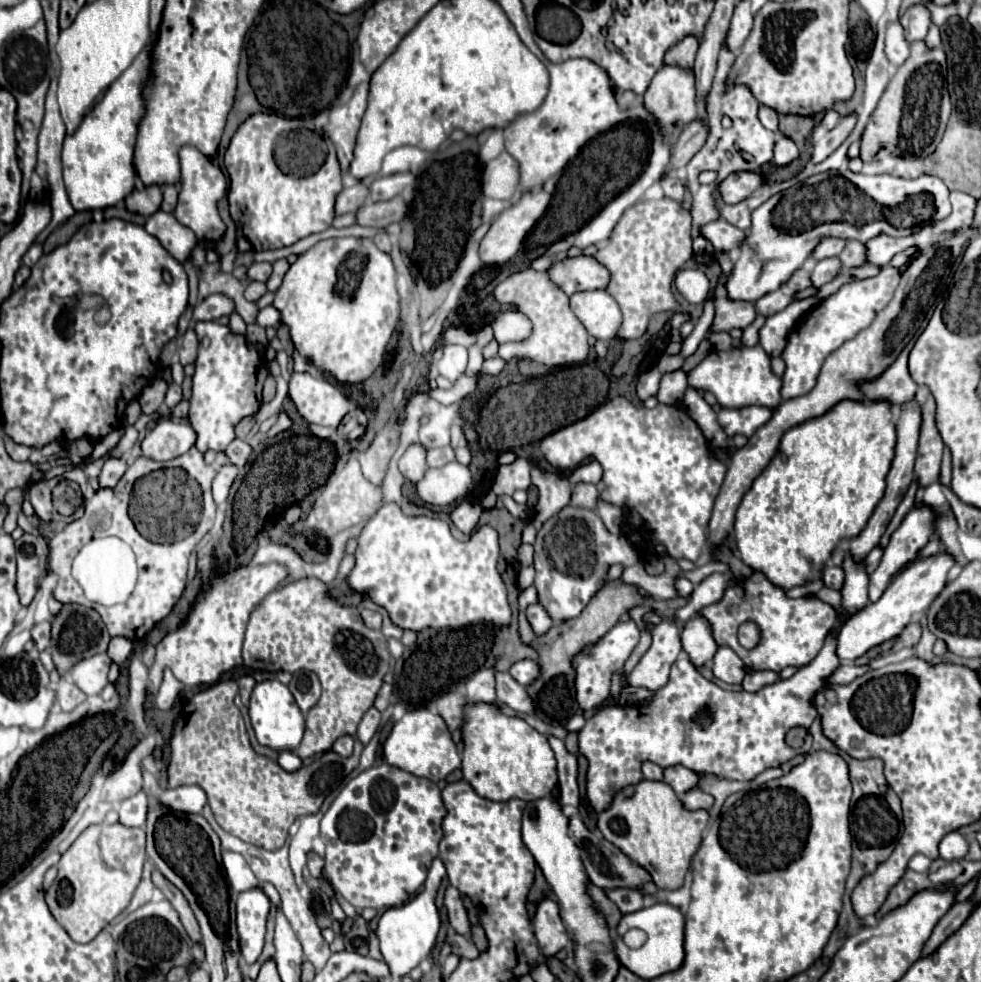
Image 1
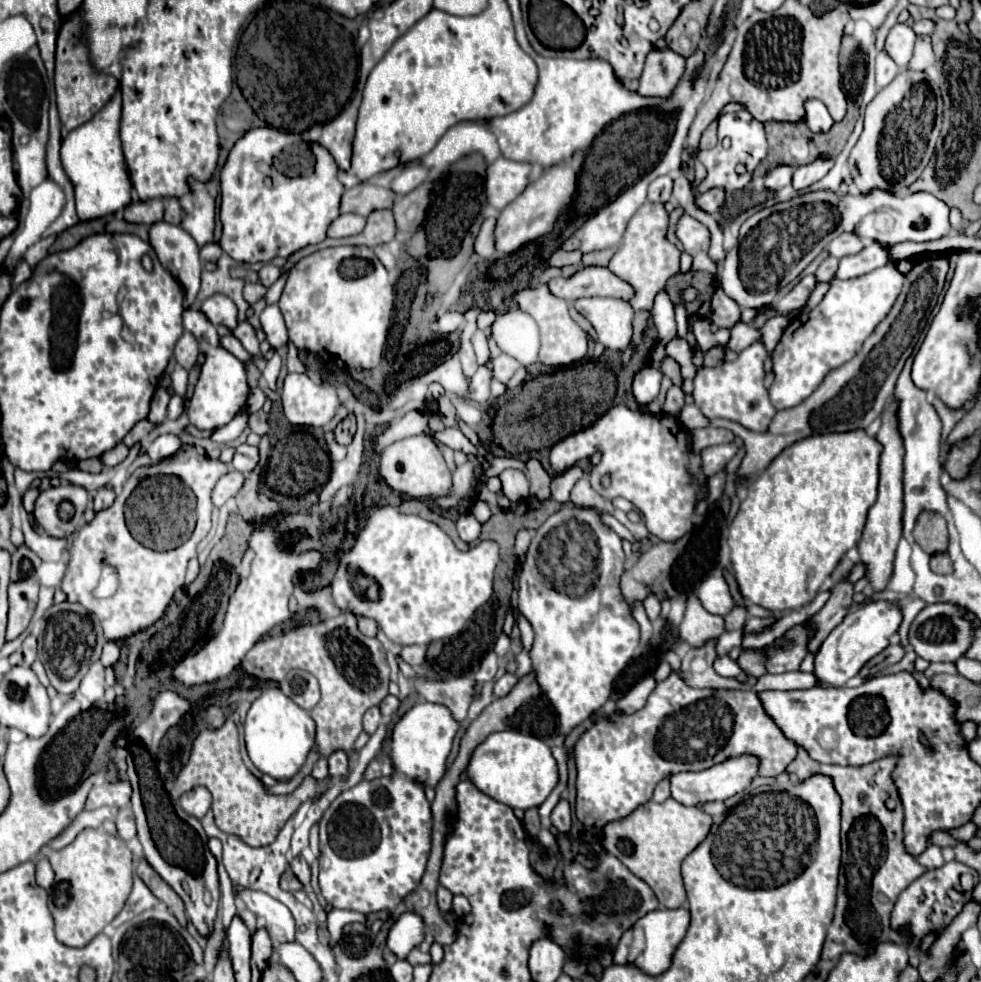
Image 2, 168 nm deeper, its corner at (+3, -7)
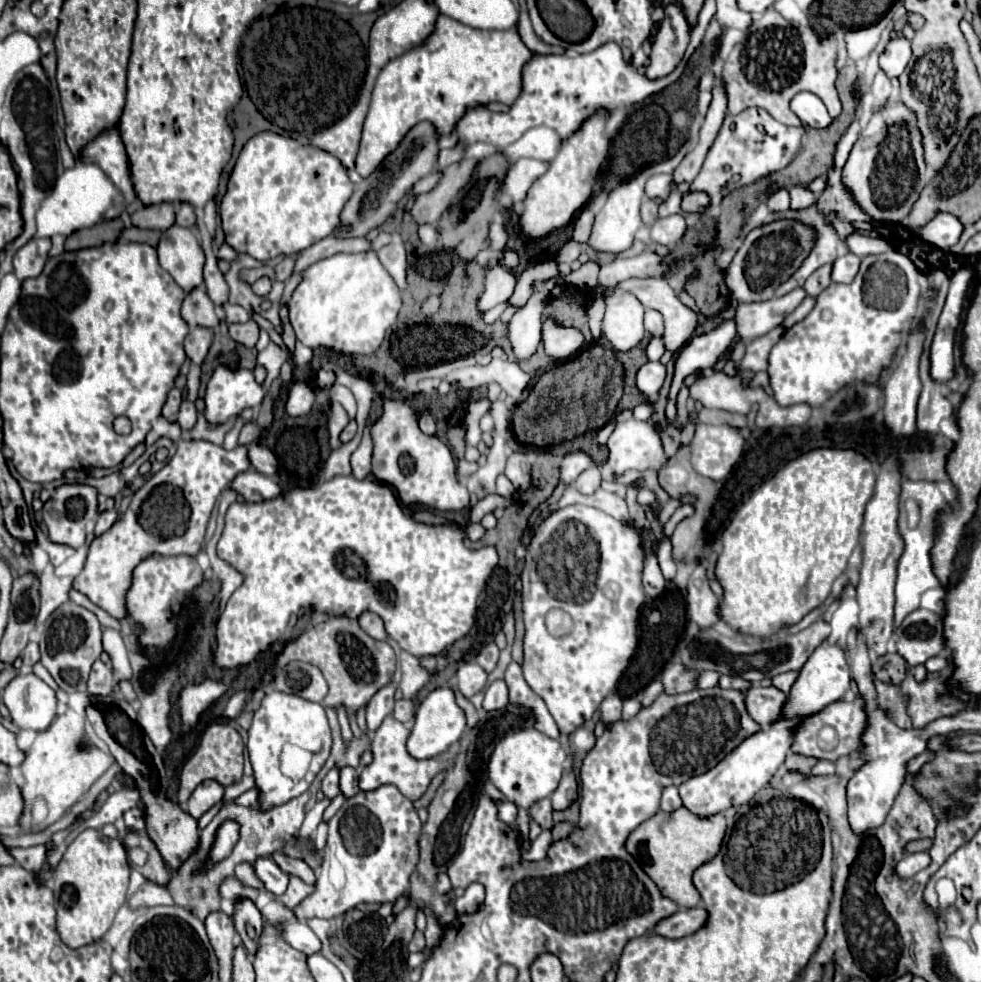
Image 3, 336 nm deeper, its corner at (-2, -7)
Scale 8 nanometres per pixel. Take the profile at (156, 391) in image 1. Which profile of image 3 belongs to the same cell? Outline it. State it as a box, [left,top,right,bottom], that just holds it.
[163,388,183,420]

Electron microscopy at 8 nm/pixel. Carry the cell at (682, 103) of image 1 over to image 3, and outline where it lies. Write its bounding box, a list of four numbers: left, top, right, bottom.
[647,2,689,78]

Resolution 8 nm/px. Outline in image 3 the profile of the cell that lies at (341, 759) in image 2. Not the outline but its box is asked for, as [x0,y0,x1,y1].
[341,768,359,798]

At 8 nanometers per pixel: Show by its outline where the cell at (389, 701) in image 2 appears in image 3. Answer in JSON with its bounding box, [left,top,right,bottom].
[393,700,415,724]

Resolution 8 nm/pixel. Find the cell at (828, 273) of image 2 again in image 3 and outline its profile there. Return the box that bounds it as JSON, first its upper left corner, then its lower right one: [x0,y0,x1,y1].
[803,264,831,296]

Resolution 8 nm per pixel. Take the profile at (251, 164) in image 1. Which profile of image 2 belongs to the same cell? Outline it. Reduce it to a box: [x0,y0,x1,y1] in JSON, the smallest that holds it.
[220,126,344,262]

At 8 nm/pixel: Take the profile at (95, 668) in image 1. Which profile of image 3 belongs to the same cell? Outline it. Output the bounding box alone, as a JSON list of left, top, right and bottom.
[89,660,115,696]

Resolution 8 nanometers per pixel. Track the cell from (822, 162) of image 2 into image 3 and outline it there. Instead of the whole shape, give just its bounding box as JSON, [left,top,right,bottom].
[789,186,815,210]

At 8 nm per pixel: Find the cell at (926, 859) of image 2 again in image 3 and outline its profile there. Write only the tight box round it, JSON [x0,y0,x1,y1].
[895,852,931,880]

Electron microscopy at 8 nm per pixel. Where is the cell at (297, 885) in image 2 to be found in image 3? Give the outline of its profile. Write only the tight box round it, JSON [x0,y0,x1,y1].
[253,858,289,894]

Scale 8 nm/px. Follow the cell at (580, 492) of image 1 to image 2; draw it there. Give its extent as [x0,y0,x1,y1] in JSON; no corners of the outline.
[570,476,612,512]

